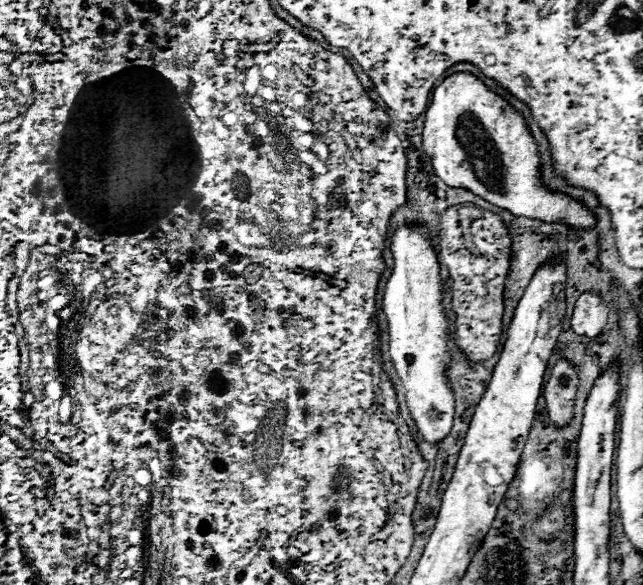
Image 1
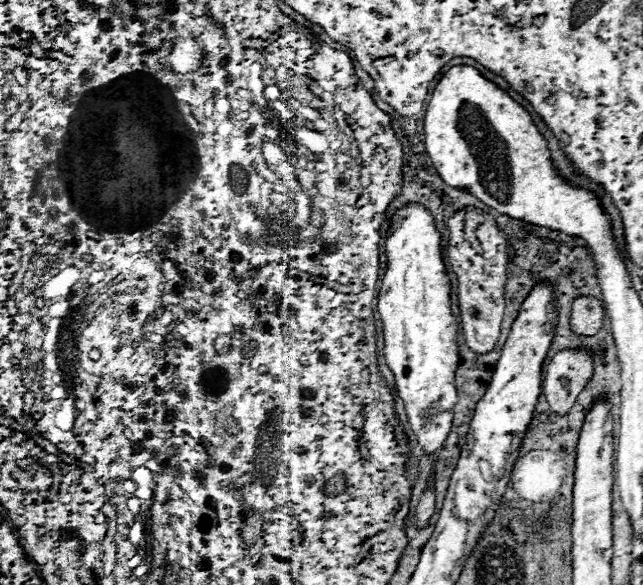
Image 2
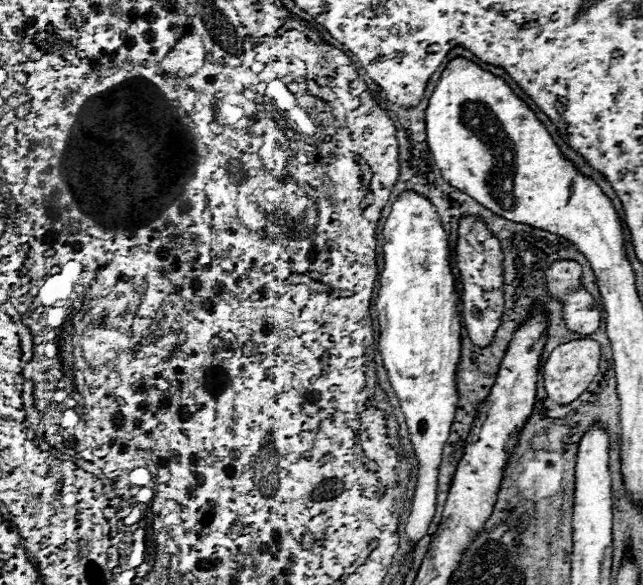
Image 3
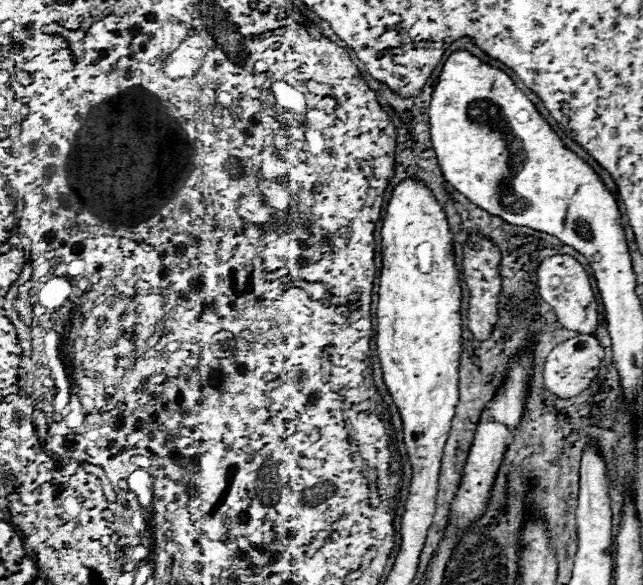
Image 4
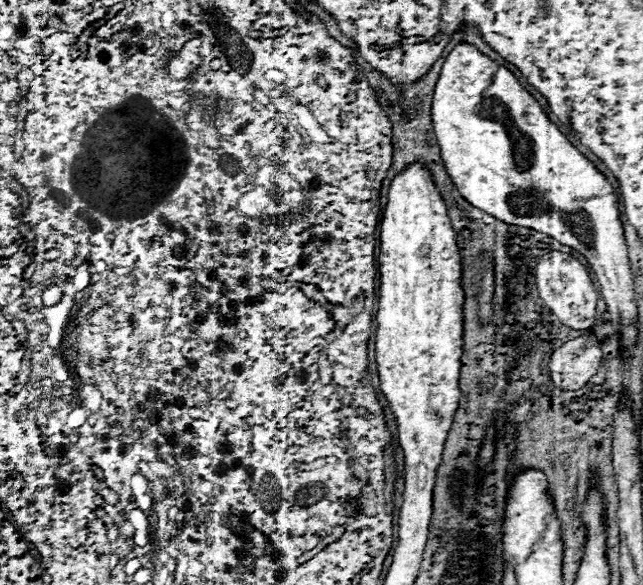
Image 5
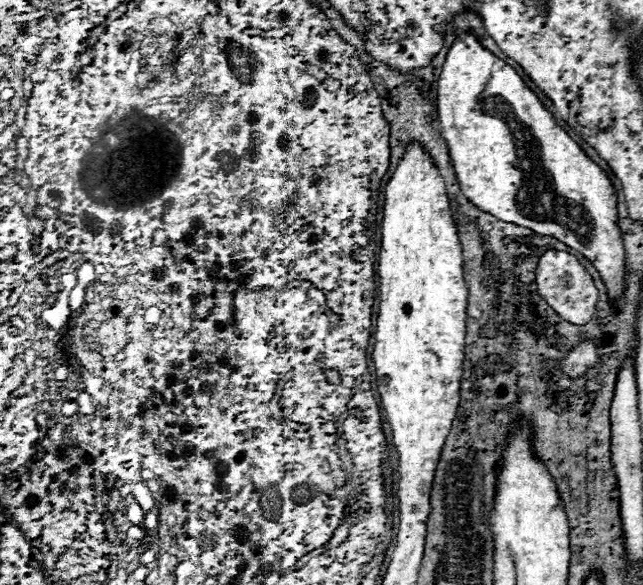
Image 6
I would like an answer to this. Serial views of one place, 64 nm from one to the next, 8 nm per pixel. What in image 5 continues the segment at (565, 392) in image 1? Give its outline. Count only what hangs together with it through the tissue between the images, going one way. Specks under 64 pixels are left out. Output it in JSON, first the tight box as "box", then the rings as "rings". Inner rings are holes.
{"box":[550,334,602,390],"rings":[[[594,334],[564,342],[550,356],[550,378],[558,390],[580,390],[596,374],[602,362],[602,348]]]}

